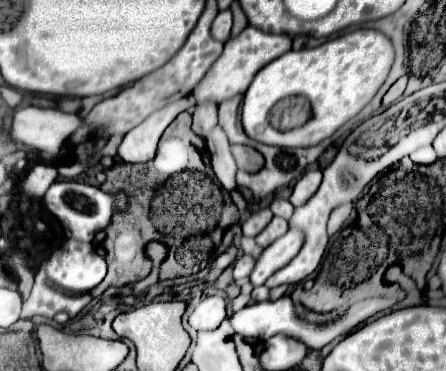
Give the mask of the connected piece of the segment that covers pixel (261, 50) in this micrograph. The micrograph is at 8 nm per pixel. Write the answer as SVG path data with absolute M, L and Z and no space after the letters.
M247 26L239 36L229 38L221 56L213 62L213 66L209 68L209 72L203 76L201 84L197 84L197 88L193 88L191 96L195 98L197 104L203 102L213 102L213 104L221 104L221 100L231 100L237 94L245 94L245 90L249 88L249 84L253 82L255 74L267 66L269 62L273 62L275 58L279 58L281 54L291 50L291 38L285 34L269 34L269 32L261 32L253 26Z

